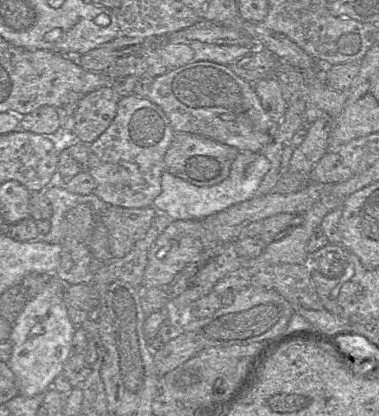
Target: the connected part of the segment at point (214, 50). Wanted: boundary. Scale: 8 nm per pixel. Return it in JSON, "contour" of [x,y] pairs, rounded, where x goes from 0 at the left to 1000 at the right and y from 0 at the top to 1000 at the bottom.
{"contour":[[[504,99],[496,106],[515,125],[507,149],[554,147],[596,159],[609,156],[620,144],[686,115],[625,108],[567,108],[525,99]]]}

